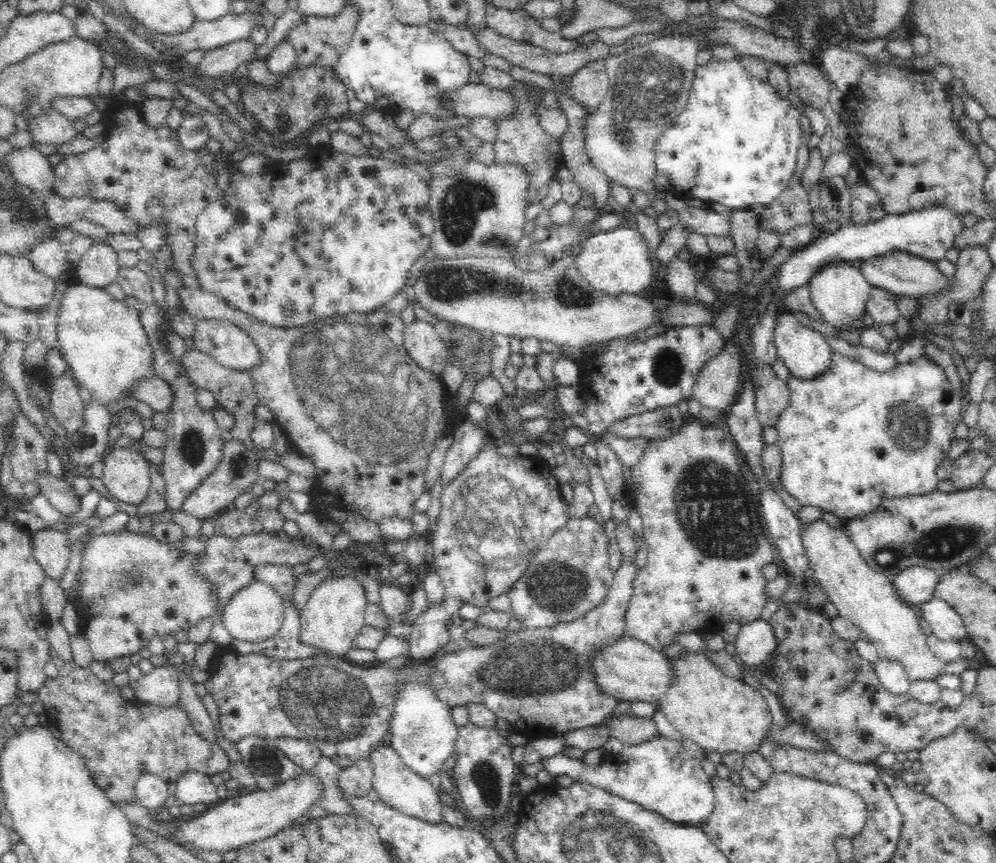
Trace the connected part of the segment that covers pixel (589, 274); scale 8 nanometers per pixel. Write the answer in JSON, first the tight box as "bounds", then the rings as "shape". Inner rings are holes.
{"bounds":[575,227,654,295],"shape":[[[616,227],[616,230],[600,231],[588,237],[587,243],[575,258],[578,272],[590,283],[593,290],[605,295],[638,294],[646,290],[654,278],[652,262],[642,234],[632,228]]]}

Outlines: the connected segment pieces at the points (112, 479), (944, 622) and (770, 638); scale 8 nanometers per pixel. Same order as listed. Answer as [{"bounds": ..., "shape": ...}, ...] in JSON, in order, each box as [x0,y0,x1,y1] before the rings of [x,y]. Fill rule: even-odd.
[{"bounds":[101,448,151,505],"shape":[[[116,448],[107,452],[102,462],[101,479],[112,498],[135,505],[146,499],[151,485],[151,465],[142,455],[130,449]]]},{"bounds":[918,597,968,642],"shape":[[[932,597],[918,606],[921,616],[930,625],[932,634],[944,642],[968,639],[962,617],[944,600]]]},{"bounds":[733,619,778,667],"shape":[[[758,619],[741,625],[733,642],[738,659],[751,667],[764,664],[778,646],[770,621]]]}]

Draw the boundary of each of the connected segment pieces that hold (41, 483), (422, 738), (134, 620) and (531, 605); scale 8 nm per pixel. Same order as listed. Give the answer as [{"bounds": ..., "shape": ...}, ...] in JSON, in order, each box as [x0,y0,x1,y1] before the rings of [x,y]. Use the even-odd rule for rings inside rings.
[{"bounds":[36,471,81,515],"shape":[[[47,471],[41,473],[36,484],[41,489],[40,494],[44,495],[58,512],[67,515],[78,512],[81,498],[74,493],[68,478],[58,479]]]},{"bounds":[388,677,459,778],"shape":[[[422,677],[411,679],[406,688],[396,695],[388,734],[391,747],[400,755],[402,762],[417,775],[428,778],[438,773],[443,762],[454,753],[459,726],[454,723],[451,706],[436,698],[432,688],[425,688]]]},{"bounds":[73,531,219,663],"shape":[[[114,531],[91,537],[83,551],[81,568],[90,568],[79,570],[82,571],[84,584],[79,586],[80,598],[84,602],[73,603],[82,618],[82,634],[88,639],[92,660],[108,663],[114,658],[136,654],[154,634],[164,638],[180,628],[189,630],[206,616],[216,616],[219,597],[215,596],[215,584],[211,583],[206,573],[198,571],[198,555],[182,553],[174,543],[164,544],[154,536]]]},{"bounds":[507,516,615,628],"shape":[[[571,516],[555,533],[548,540],[547,546],[536,552],[520,578],[507,591],[511,600],[511,610],[508,613],[521,622],[521,628],[548,628],[560,622],[576,620],[598,606],[606,598],[613,583],[615,573],[608,566],[608,536],[604,528],[594,522],[594,517]]]}]

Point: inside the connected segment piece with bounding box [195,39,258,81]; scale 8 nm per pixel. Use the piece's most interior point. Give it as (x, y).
(225, 60)

